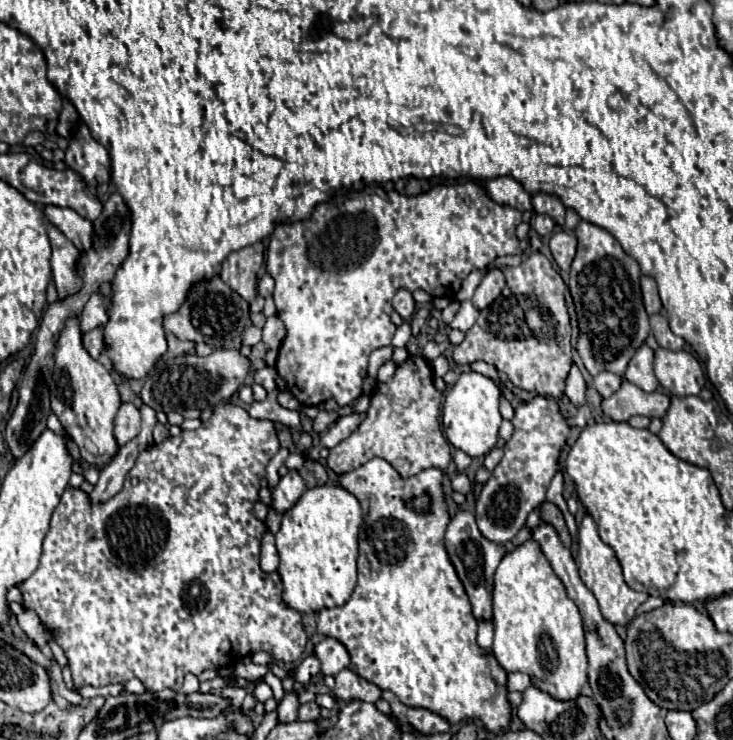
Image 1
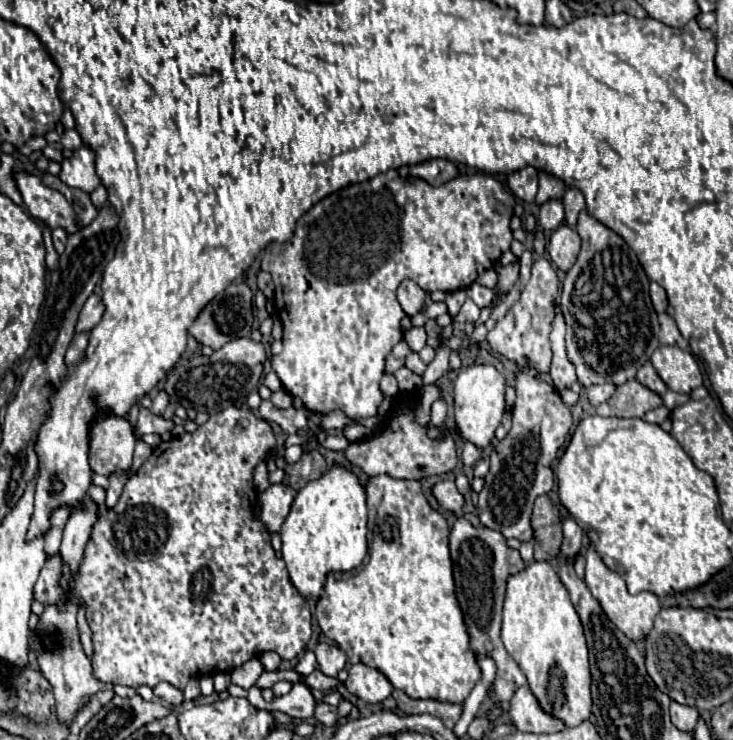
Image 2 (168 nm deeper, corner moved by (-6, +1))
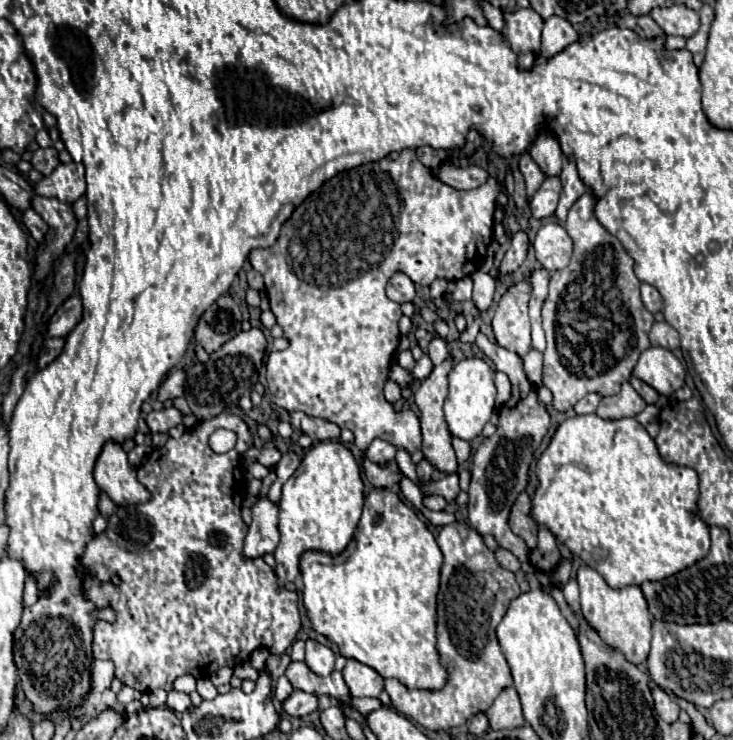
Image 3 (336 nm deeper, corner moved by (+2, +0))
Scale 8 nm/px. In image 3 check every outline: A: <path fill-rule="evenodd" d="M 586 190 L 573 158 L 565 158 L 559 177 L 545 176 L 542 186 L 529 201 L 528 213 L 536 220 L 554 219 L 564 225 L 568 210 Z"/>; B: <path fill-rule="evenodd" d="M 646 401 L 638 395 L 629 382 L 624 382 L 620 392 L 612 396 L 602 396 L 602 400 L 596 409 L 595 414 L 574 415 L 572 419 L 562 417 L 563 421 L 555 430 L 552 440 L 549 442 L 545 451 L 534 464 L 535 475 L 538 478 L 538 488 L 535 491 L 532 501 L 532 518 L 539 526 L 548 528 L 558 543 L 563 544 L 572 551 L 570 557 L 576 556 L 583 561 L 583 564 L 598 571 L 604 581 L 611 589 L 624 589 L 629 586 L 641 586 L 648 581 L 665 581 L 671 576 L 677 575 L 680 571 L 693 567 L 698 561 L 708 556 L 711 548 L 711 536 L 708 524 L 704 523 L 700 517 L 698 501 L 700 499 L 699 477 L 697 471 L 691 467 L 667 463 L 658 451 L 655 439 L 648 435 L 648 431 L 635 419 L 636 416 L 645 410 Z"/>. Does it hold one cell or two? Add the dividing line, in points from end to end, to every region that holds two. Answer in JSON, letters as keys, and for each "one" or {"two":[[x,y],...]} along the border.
{"A":{"two":[[559,177],[560,192],[554,211],[554,218]]},"B":{"two":[[595,414],[606,419],[634,418]]}}

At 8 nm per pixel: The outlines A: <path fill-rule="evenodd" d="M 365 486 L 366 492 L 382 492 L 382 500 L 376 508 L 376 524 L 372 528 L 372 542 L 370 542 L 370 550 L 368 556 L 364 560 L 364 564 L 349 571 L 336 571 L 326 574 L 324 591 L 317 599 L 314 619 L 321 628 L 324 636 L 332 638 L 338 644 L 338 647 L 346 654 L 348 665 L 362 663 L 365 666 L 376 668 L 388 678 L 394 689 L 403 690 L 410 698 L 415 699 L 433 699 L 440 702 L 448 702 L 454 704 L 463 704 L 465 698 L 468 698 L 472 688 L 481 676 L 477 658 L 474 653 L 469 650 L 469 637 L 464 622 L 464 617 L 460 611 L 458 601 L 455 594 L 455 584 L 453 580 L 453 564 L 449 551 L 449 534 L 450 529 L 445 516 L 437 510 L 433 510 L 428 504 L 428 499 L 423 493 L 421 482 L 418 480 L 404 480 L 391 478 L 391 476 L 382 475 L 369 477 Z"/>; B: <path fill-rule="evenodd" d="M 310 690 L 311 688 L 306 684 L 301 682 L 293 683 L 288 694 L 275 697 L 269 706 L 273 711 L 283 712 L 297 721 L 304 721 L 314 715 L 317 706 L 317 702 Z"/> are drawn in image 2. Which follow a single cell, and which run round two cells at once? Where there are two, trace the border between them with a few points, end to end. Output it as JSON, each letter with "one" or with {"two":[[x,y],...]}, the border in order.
{"A":"one","B":"one"}

